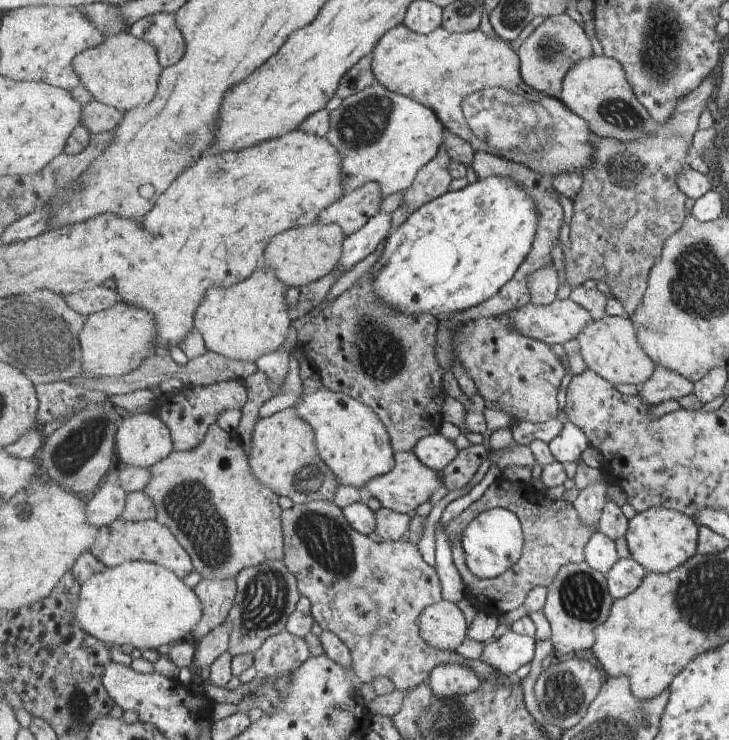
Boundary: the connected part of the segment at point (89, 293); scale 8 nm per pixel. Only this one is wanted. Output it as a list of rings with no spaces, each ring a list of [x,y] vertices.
[[[105,286],[93,288],[93,290],[81,290],[81,292],[73,292],[65,298],[69,308],[82,315],[83,318],[92,316],[114,308],[117,303],[117,292],[109,290]]]

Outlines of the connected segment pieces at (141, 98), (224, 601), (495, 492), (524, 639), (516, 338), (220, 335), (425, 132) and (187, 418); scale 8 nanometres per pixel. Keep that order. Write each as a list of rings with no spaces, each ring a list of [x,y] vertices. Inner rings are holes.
[[[129,29],[109,35],[101,45],[85,50],[76,57],[73,66],[80,75],[81,85],[97,96],[95,101],[101,100],[126,112],[148,106],[156,98],[161,74],[164,74],[157,48],[151,42],[135,38]]]
[[[236,579],[201,580],[194,589],[204,603],[204,618],[192,633],[192,638],[200,641],[211,630],[228,621],[236,602],[238,586]]]
[[[502,476],[500,480],[497,479],[497,483],[490,485],[487,492],[478,500],[450,520],[444,530],[447,537],[451,537],[454,562],[465,584],[466,598],[472,601],[477,610],[500,617],[501,614],[512,610],[513,606],[524,606],[525,598],[528,598],[531,590],[551,586],[559,570],[564,569],[566,565],[583,563],[585,546],[588,546],[589,540],[598,529],[589,526],[581,519],[580,512],[573,503],[561,499],[549,500],[544,491],[535,490],[533,484],[525,481],[511,482]],[[496,505],[513,510],[521,518],[522,526],[525,526],[525,554],[521,556],[521,561],[517,562],[516,566],[507,570],[502,576],[483,580],[473,576],[467,566],[462,536],[467,526],[472,524],[479,514]]]
[[[507,631],[499,640],[485,646],[482,660],[498,672],[514,676],[514,673],[535,658],[535,637]]]
[[[506,316],[469,321],[457,330],[455,351],[488,405],[534,424],[559,416],[557,396],[567,370],[547,342],[513,330]]]
[[[259,266],[244,282],[225,289],[213,287],[205,296],[194,318],[194,328],[201,332],[208,351],[229,359],[254,362],[276,352],[287,340],[289,318],[288,293],[291,287],[277,278],[273,268]]]
[[[378,82],[343,99],[340,106],[331,111],[330,126],[327,138],[343,156],[341,180],[345,192],[375,181],[386,197],[413,185],[417,174],[440,153],[448,133],[431,108]]]
[[[239,380],[222,381],[215,385],[193,385],[189,396],[181,402],[165,400],[161,402],[159,417],[172,431],[173,451],[187,452],[197,449],[204,442],[209,430],[218,423],[221,414],[225,411],[239,410],[248,402],[248,390],[246,384]]]

